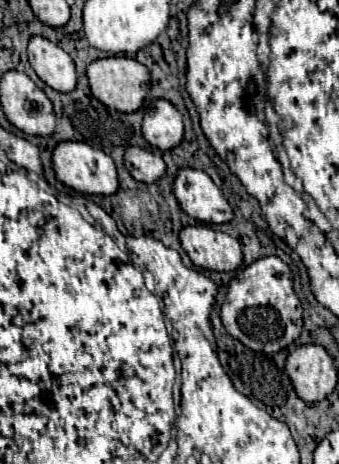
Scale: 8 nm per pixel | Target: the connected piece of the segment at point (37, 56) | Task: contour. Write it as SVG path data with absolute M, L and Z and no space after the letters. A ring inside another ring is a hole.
M45 37L29 41L29 61L35 73L55 91L71 93L77 87L77 71L73 59Z

